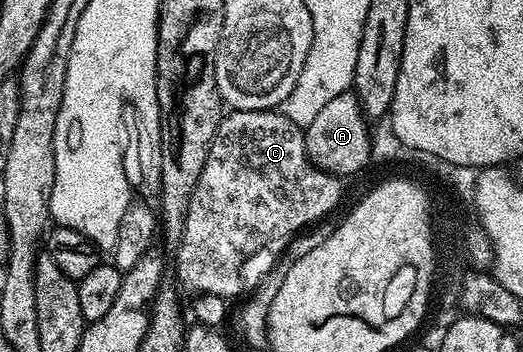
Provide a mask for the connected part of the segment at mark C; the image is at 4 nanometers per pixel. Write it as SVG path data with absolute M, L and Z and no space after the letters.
M279 109L232 110L225 113L212 141L206 168L198 176L189 211L186 212L185 230L180 246L174 253L179 289L185 295L213 294L229 300L244 286L244 265L251 254L279 238L288 240L297 232L327 219L340 202L341 179L327 174L308 159L304 130L288 119Z

